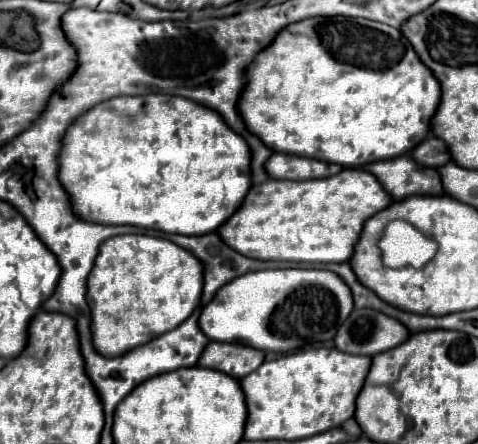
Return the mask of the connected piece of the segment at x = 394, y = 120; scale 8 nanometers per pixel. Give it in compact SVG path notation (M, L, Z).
M309 17L309 19L301 19L297 23L283 27L275 35L275 39L253 57L253 61L245 69L245 89L241 91L237 111L241 111L241 119L245 121L245 127L253 135L261 137L261 141L265 145L269 145L269 149L273 149L273 151L299 155L299 157L311 157L311 159L319 159L325 163L337 163L341 167L361 167L361 165L367 165L373 161L407 155L415 145L419 145L429 135L429 121L439 107L439 99L441 99L439 81L419 61L413 47L409 45L409 41L403 37L403 33L399 29L393 29L385 23L377 23L377 21L369 21L369 19Z

